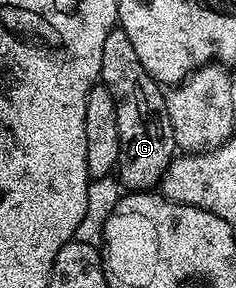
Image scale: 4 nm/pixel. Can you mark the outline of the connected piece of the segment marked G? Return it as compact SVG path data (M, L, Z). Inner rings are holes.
M117 27L110 31L110 35L106 35L99 80L110 91L116 104L120 140L118 174L121 183L128 191L155 190L168 170L168 164L177 156L178 146L164 102L165 90L160 82L149 75L146 67L142 67L134 46L130 44L130 35L126 35L124 29Z

